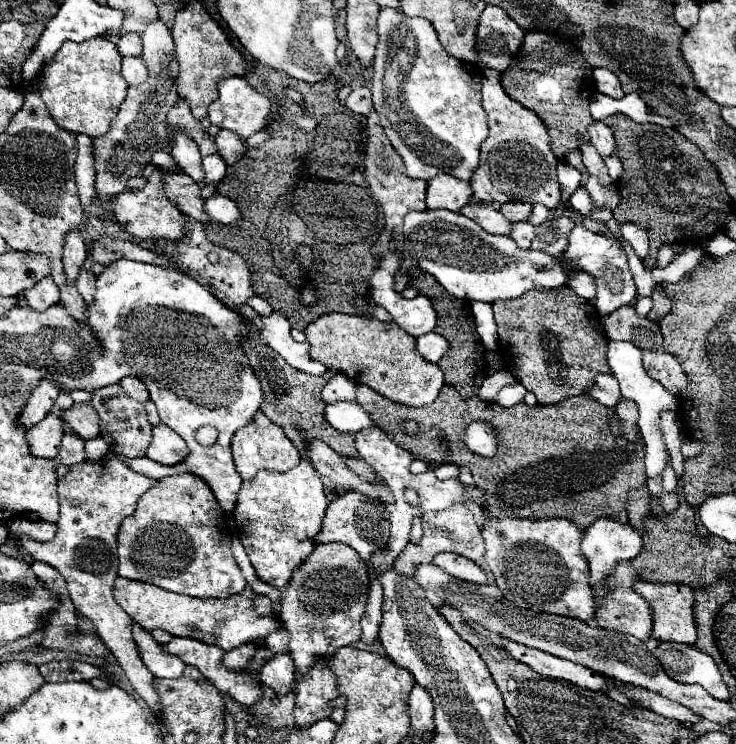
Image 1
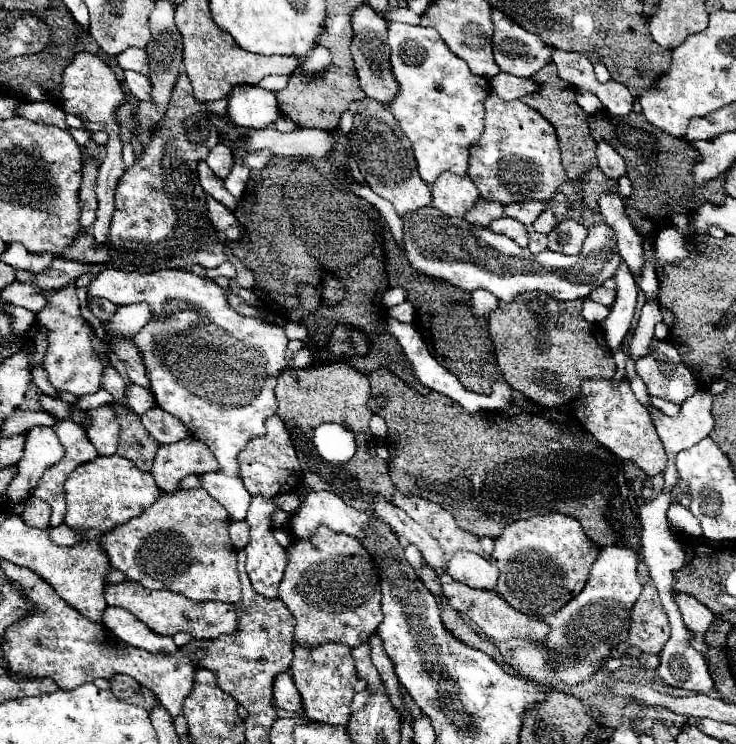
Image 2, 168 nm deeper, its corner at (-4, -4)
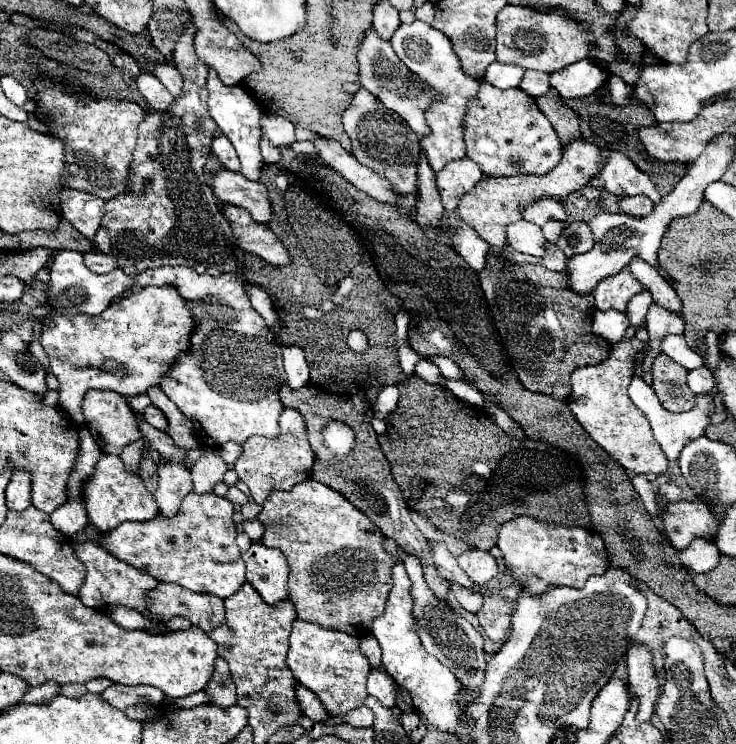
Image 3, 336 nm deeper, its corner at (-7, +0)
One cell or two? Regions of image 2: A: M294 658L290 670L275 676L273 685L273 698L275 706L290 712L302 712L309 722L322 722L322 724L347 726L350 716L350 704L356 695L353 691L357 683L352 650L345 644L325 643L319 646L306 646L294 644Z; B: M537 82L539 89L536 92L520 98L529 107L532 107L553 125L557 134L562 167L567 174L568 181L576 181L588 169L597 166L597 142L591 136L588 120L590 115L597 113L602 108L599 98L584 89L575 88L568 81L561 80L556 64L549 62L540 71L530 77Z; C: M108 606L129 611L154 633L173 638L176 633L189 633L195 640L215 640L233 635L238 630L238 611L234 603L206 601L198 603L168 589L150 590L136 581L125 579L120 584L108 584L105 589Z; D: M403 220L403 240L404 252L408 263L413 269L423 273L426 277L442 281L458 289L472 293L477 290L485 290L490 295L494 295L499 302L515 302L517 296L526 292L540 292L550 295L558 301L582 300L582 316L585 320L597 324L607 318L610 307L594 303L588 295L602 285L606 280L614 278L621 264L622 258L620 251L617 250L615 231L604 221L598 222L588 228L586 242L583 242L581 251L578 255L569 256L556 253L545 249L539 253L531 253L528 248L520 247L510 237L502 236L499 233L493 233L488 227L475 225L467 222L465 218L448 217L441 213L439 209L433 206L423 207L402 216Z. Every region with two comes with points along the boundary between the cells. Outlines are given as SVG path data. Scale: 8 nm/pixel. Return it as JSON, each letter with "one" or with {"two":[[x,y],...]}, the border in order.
{"A":{"two":[[289,671],[294,687],[300,696],[302,711]]},"B":{"two":[[577,89],[575,95],[576,102],[589,116]]},"C":"one","D":"one"}

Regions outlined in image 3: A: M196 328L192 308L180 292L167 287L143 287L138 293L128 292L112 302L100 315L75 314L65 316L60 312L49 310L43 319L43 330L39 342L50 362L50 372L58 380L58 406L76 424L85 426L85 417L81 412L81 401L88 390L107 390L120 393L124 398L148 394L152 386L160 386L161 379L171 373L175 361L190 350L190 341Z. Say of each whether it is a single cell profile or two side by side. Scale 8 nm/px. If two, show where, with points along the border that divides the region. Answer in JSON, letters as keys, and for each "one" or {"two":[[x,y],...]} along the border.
{"A":"one"}

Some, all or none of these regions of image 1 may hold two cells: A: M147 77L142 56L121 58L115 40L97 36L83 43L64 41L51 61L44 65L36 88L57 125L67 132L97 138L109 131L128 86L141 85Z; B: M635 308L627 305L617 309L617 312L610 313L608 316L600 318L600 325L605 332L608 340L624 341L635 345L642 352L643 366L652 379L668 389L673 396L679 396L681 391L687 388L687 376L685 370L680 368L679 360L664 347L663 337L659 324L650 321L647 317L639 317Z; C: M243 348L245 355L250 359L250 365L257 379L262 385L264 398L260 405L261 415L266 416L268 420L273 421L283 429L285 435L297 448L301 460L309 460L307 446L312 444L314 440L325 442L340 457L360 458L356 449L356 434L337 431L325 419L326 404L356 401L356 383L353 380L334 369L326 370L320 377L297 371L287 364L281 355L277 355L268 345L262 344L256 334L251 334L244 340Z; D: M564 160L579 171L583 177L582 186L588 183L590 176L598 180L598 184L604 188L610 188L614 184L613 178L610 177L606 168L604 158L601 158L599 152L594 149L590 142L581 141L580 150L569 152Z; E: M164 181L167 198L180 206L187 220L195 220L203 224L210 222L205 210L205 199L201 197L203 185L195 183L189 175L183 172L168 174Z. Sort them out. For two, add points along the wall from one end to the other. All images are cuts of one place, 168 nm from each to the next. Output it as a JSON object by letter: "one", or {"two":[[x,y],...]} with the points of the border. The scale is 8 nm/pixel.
{"A":{"two":[[122,58],[120,74],[128,85]]},"B":"one","C":{"two":[[338,372],[321,389],[321,398],[326,403]]},"D":{"two":[[580,150],[582,163],[590,175]]},"E":"one"}

